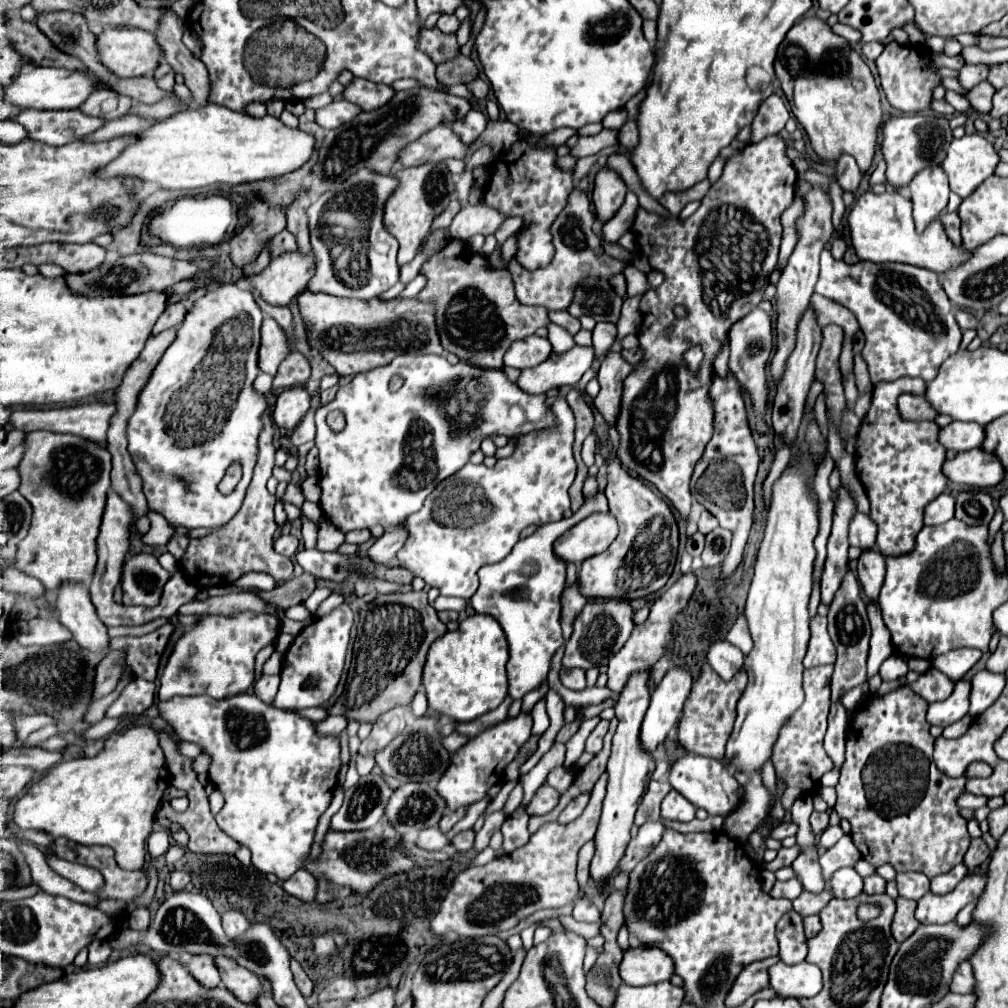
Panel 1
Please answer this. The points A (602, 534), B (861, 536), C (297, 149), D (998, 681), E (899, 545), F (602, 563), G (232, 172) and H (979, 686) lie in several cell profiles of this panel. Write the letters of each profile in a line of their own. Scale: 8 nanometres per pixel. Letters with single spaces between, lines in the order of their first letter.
A
B
C G
D H
E
F

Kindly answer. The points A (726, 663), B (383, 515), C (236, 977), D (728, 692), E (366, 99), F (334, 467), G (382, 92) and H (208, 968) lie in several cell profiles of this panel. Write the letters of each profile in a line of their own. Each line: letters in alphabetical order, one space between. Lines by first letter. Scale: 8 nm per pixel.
A
B F
C
D
E G
H

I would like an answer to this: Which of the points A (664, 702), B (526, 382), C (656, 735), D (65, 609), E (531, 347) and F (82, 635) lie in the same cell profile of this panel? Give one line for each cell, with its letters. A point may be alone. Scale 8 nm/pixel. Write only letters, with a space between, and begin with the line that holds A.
A C
B
D F
E

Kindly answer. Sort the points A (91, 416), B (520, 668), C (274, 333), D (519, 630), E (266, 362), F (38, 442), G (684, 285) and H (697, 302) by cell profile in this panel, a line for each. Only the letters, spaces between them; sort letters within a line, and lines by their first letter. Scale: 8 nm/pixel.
A
B D
C E
F
G H

